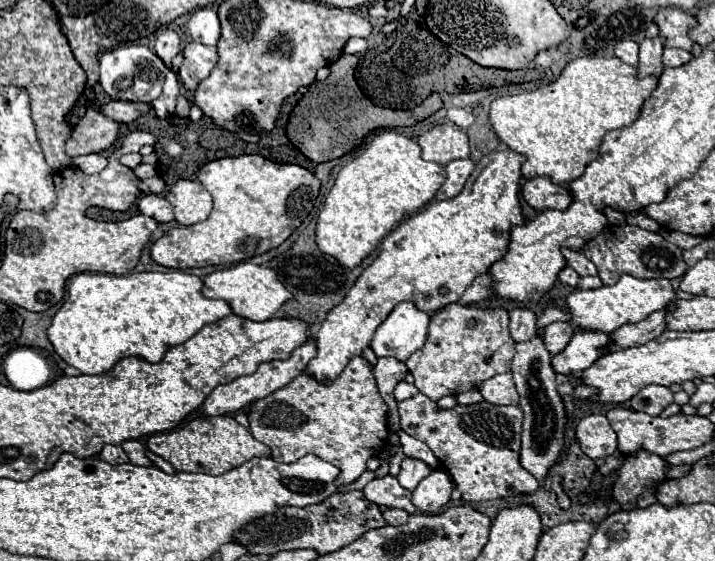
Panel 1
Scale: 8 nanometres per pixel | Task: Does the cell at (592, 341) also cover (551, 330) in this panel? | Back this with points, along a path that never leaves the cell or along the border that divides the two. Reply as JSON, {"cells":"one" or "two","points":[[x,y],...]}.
{"cells":"two","points":[[552,355],[559,354],[568,346],[570,340],[574,337],[575,328]]}

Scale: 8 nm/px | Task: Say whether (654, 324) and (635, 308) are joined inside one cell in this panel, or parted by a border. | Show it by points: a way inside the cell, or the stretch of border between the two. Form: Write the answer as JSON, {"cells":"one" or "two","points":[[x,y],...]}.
{"cells":"two","points":[[610,335],[614,330],[624,326],[624,324],[641,322],[652,312],[665,310]]}

